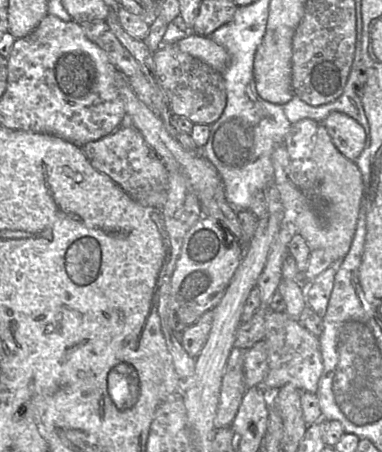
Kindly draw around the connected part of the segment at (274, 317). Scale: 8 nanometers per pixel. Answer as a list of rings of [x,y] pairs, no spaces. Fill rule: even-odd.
[[[269,311],[265,317],[265,334],[262,340],[267,348],[268,371],[256,386],[264,391],[265,396],[277,392],[286,384],[295,386],[300,392],[317,392],[323,362],[320,342],[316,336],[285,312]]]

